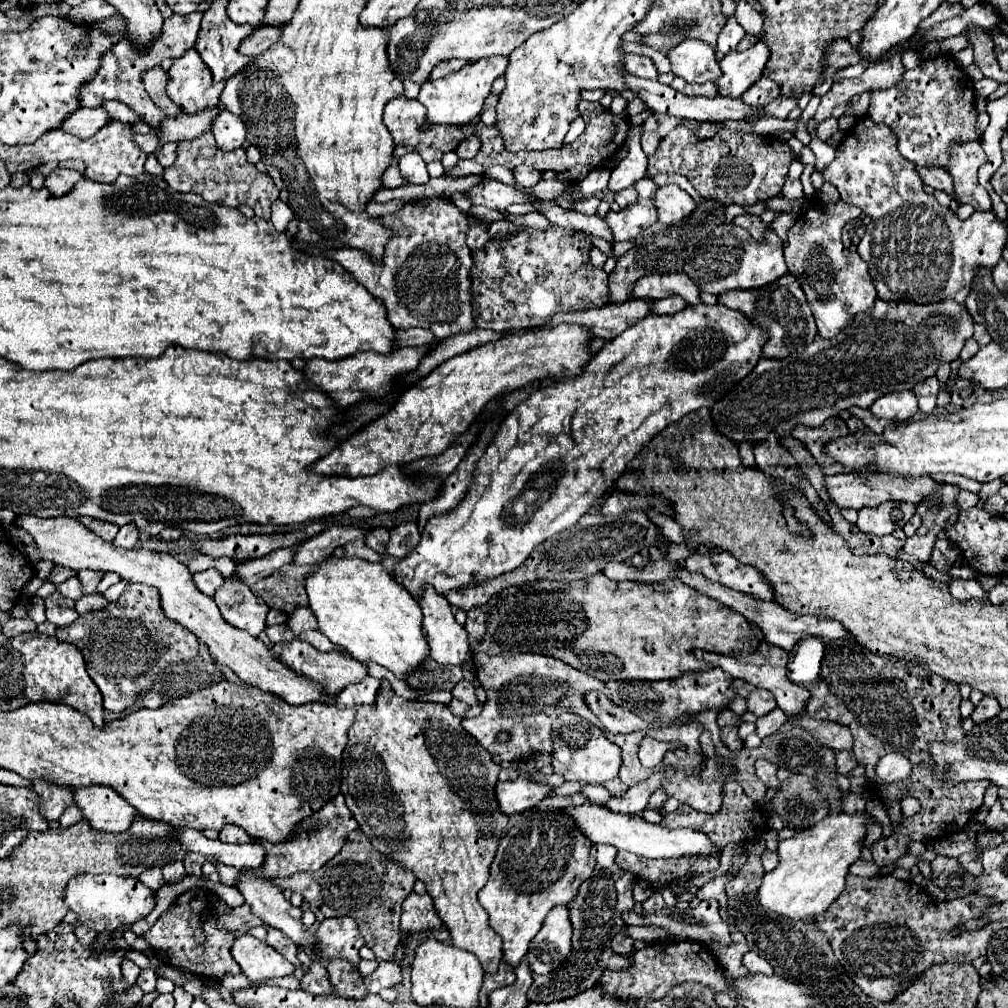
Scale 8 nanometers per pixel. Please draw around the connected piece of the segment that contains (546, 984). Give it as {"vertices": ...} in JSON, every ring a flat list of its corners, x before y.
{"vertices":[[594,845,590,849,590,855,596,857,594,873,592,873,592,877,588,877,588,881,584,881,580,885,576,899,568,905,570,919,574,925,572,953,564,961,564,965,558,971,554,971,552,975,534,975,534,985,528,991,530,1001,552,1003,552,1001,560,1001,560,999,578,995,590,987,596,987,600,983,600,975,604,969,620,971,620,969,628,969,632,963,632,955,614,953,610,947,610,941,624,927,622,911,634,907,634,899,632,899,634,875,616,867,616,863,614,863,616,849,610,845]]}

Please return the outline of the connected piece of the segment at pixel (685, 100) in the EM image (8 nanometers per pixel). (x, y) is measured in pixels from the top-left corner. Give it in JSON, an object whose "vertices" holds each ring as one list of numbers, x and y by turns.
{"vertices":[[628,73,626,77,626,83,632,91,636,91,640,95,640,99,648,105,648,109,656,111,656,113,666,113,666,115,674,115,674,117,680,117,680,119,696,119,696,121,726,121,726,119,732,119,732,121,740,121,744,117,748,117,754,107,750,105,744,105,742,99,730,99,730,97,688,97,684,93,678,93,674,91,670,85,662,85,660,81,648,81,648,79,640,79,640,77,634,77]]}

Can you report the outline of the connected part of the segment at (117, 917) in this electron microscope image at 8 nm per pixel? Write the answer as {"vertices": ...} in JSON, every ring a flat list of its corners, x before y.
{"vertices":[[82,873,72,877,72,881,68,881,64,891,64,903,70,907,72,913,76,913,78,923,82,923,86,929,102,933,108,923,108,933,112,933,116,927,124,923,134,923,146,917,154,909,156,901,154,901,154,891,148,889,144,883,140,883,140,879]]}

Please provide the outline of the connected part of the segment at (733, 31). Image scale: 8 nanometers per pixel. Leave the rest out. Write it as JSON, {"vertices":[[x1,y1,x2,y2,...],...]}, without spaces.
{"vertices":[[730,17,722,29,722,33,718,35,718,51,728,53,734,51,736,45,740,43,740,39,746,35,746,31,742,29,742,25,736,21,736,17]]}

